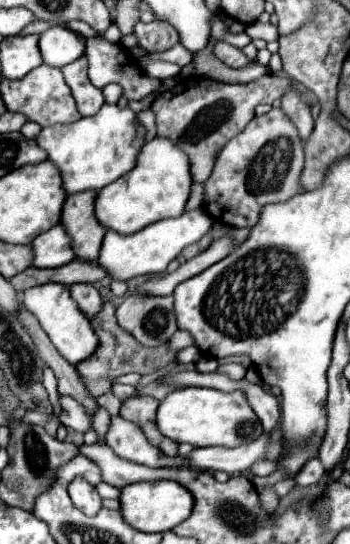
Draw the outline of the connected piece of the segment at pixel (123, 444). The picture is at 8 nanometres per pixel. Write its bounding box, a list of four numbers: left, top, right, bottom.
[106,416,190,468]

